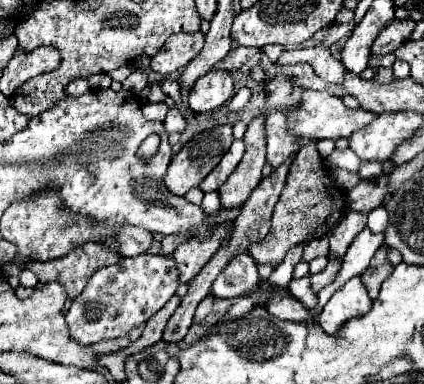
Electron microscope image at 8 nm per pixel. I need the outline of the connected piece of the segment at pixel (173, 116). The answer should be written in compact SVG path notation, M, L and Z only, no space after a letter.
M177 104L167 112L167 118L165 118L165 130L167 132L183 132L185 130L185 118L181 116L181 112L179 112L179 108L177 108Z

